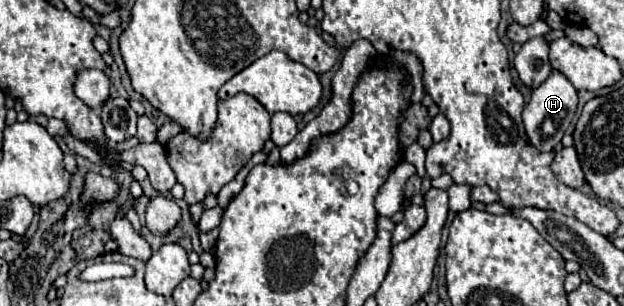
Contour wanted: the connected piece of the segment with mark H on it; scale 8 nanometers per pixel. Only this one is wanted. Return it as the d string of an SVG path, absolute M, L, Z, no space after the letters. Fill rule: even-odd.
M553 70L551 76L533 90L531 100L527 102L527 106L523 110L525 130L527 130L533 146L537 146L539 150L551 150L553 146L557 146L561 142L565 130L569 128L569 124L575 116L575 110L577 110L577 90L559 70Z

